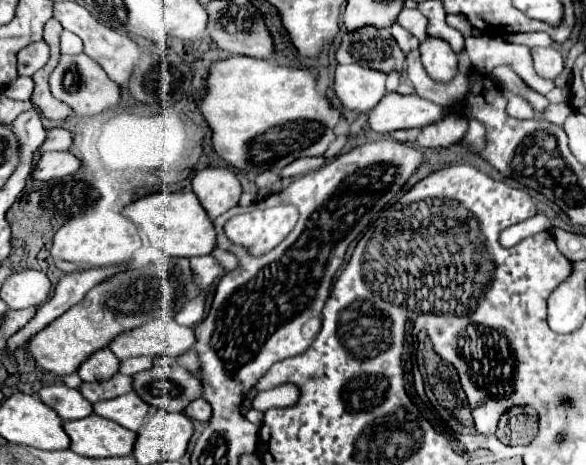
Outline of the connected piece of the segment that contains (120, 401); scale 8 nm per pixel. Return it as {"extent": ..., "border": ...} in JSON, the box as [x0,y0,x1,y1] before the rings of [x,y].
{"extent":[93,391,151,431],"border":[[[135,391],[119,395],[111,401],[95,403],[93,407],[95,407],[97,415],[111,419],[111,421],[115,421],[115,423],[119,423],[131,431],[139,431],[145,417],[151,413],[151,407],[141,397],[137,397]]]}

